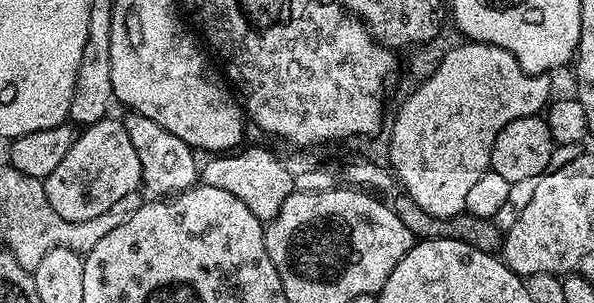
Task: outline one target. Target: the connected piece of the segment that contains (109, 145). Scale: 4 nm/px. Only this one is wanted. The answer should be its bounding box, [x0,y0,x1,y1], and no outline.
[45,118,142,222]

